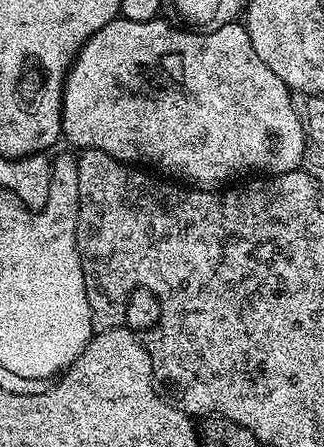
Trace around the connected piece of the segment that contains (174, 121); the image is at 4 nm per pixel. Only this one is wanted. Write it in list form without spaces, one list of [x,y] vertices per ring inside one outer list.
[[[121,16],[113,18],[78,50],[74,61],[70,63],[62,93],[62,132],[65,141],[68,140],[72,145],[78,146],[79,151],[99,150],[121,162],[153,168],[159,175],[169,176],[179,183],[200,190],[221,187],[223,185],[221,182],[225,178],[230,178],[233,174],[242,174],[245,170],[258,169],[258,172],[271,175],[299,169],[303,165],[302,153],[306,147],[306,137],[302,131],[302,115],[298,113],[298,107],[289,87],[268,68],[268,65],[264,64],[263,60],[260,60],[260,57],[256,56],[245,25],[235,20],[227,26],[221,26],[219,30],[195,32],[190,28],[169,26],[168,23],[162,21],[158,18],[147,22],[128,20]]]

